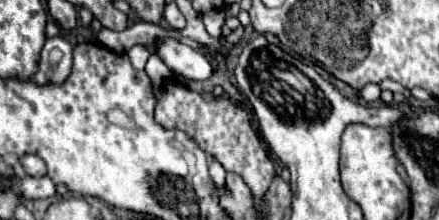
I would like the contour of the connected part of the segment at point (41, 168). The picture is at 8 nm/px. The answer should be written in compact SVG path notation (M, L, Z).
M35 154L23 156L23 158L21 158L21 164L23 164L23 168L25 168L25 172L27 172L29 176L39 178L39 176L45 176L45 174L47 174L47 168L45 168L43 160L39 160L39 156L35 156Z

